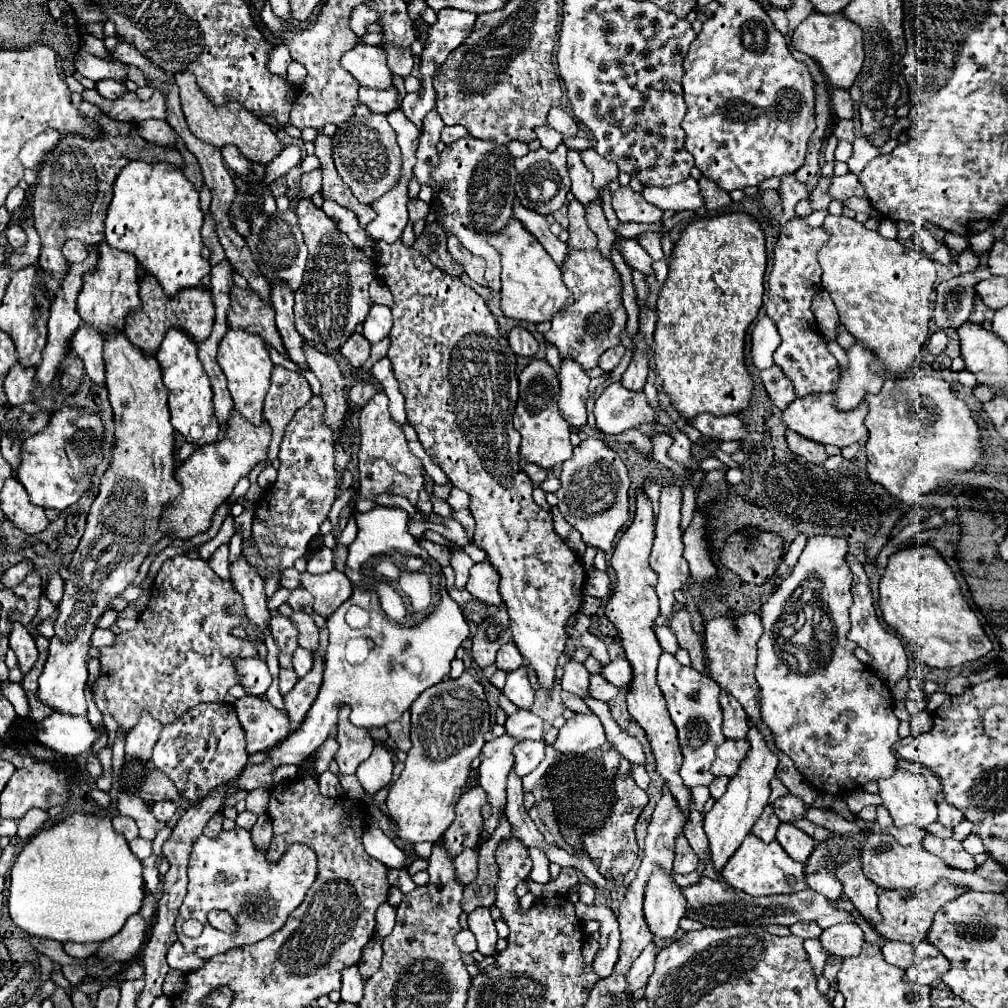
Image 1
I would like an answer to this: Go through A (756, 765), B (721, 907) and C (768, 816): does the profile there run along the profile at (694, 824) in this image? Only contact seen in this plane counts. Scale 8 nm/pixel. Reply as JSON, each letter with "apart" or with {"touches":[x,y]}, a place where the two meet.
{"A":{"touches":[709,845]},"B":{"touches":[713,878]},"C":"apart"}

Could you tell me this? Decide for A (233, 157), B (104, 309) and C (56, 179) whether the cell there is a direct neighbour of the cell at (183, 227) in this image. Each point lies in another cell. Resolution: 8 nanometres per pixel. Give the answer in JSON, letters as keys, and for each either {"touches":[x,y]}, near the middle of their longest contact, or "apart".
{"A":"apart","B":{"touches":[122,250]},"C":{"touches":[118,173]}}

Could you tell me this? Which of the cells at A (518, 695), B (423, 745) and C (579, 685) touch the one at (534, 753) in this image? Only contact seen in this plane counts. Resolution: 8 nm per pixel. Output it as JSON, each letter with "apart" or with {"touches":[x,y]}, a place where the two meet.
{"A":"apart","B":"apart","C":"apart"}

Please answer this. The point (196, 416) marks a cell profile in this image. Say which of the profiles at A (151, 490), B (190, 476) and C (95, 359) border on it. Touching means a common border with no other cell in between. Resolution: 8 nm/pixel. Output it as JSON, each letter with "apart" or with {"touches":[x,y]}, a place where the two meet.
{"A":{"touches":[167,392]},"B":{"touches":[208,444]},"C":"apart"}

